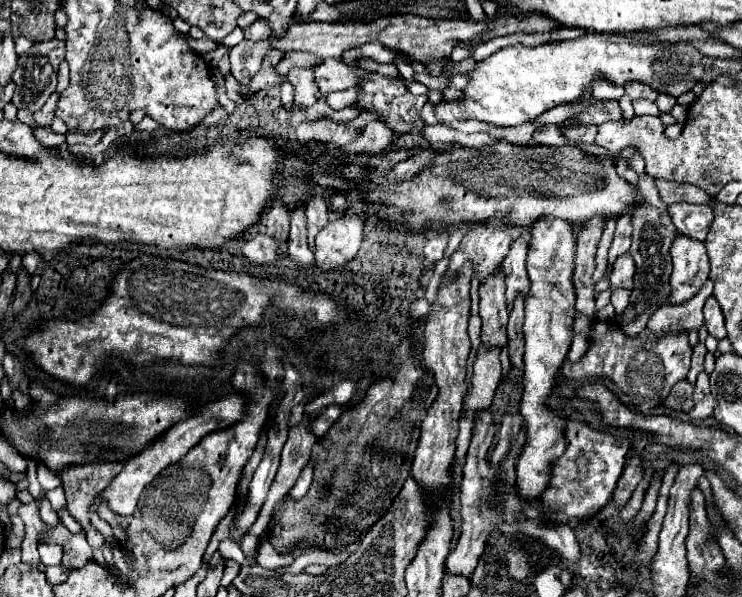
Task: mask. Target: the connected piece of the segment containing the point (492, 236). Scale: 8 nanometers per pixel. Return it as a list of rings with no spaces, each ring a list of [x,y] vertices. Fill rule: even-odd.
[[[493,220],[493,222],[485,224],[485,226],[475,226],[475,228],[471,228],[471,230],[463,236],[459,250],[451,256],[449,266],[447,266],[447,272],[445,272],[445,276],[443,276],[443,284],[449,284],[451,280],[455,280],[465,262],[471,262],[471,266],[473,266],[473,276],[477,276],[479,284],[483,284],[491,274],[495,274],[495,272],[501,270],[503,260],[505,260],[505,256],[507,256],[507,252],[509,252],[509,248],[511,248],[513,240],[521,238],[523,234],[527,234],[527,230],[523,230],[523,228],[507,228],[507,226],[503,226],[499,220]]]

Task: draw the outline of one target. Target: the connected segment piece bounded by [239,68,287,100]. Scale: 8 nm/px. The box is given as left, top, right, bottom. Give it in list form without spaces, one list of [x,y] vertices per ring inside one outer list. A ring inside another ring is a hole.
[[[261,68],[261,70],[251,78],[251,84],[247,84],[247,88],[243,88],[243,86],[239,88],[239,94],[247,100],[247,98],[251,98],[253,94],[265,90],[267,84],[279,86],[279,84],[283,84],[285,80],[287,80],[287,76],[277,76],[277,74],[273,72],[273,68]]]

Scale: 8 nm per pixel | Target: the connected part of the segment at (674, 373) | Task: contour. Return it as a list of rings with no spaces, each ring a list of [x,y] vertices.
[[[597,320],[593,324],[593,330],[591,330],[591,340],[589,340],[589,350],[587,354],[579,360],[579,362],[569,362],[565,360],[563,362],[563,368],[561,368],[561,374],[563,378],[567,380],[581,380],[581,378],[587,378],[587,376],[599,376],[599,378],[609,378],[615,386],[619,386],[619,390],[629,396],[629,402],[633,406],[637,406],[639,412],[649,412],[649,408],[655,408],[659,406],[671,392],[671,388],[679,382],[679,380],[685,380],[687,372],[689,372],[689,362],[691,362],[691,348],[687,344],[687,332],[681,332],[677,336],[671,336],[667,334],[665,338],[655,338],[651,336],[649,340],[637,336],[637,338],[627,338],[623,332],[621,332],[621,326],[615,324],[615,322],[601,322]]]

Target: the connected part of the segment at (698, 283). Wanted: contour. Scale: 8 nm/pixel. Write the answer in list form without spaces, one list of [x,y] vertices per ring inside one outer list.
[[[677,234],[671,246],[671,304],[683,304],[693,298],[709,278],[709,256],[705,244]]]

